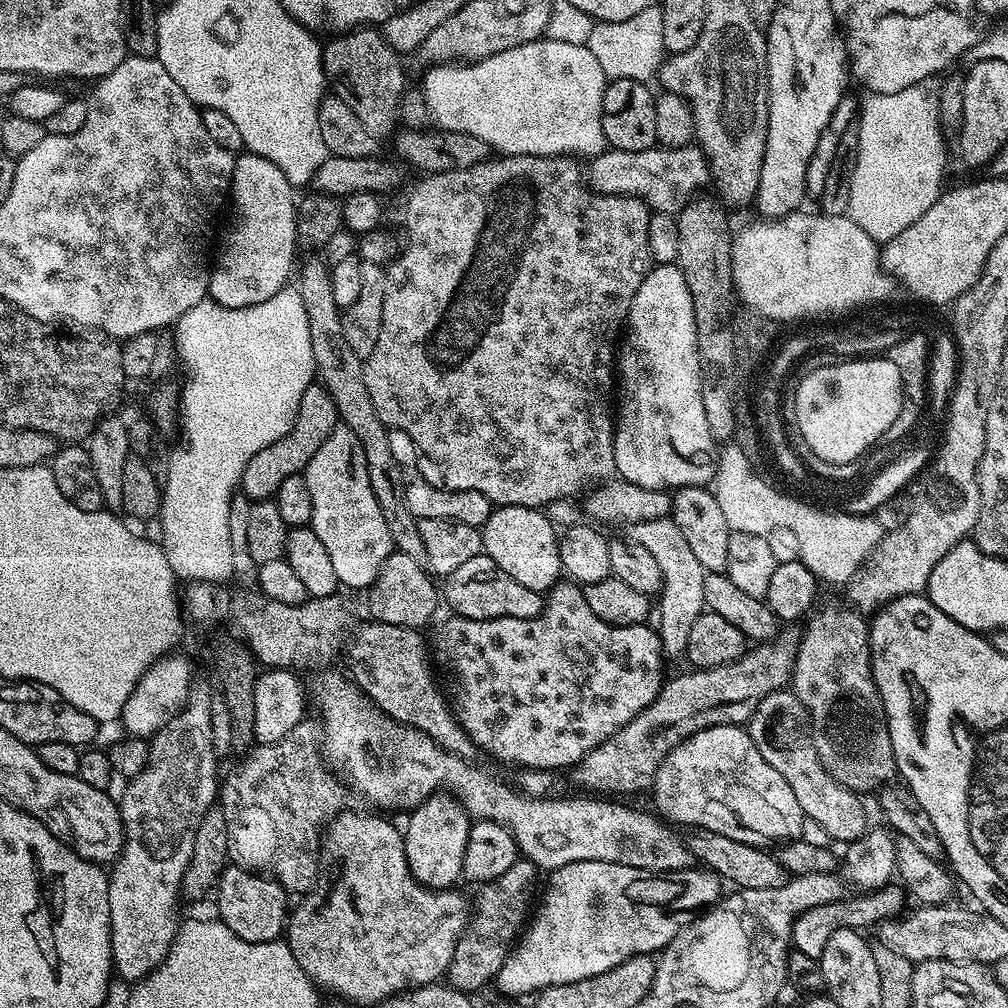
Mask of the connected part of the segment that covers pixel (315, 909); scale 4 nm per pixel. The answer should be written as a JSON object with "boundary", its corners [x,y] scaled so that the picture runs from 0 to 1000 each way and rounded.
{"boundary":[[[342,804],[337,809],[332,810],[322,821],[319,830],[319,849],[323,854],[323,869],[329,874],[325,877],[321,889],[311,888],[309,891],[302,891],[298,898],[289,902],[284,914],[284,936],[292,946],[296,958],[310,971],[310,975],[314,981],[322,985],[330,984],[333,988],[338,988],[341,992],[346,992],[349,996],[369,996],[376,998],[381,992],[385,992],[392,985],[400,984],[407,980],[417,980],[421,976],[432,976],[443,965],[446,954],[452,945],[452,937],[463,926],[466,920],[466,897],[463,897],[452,883],[441,883],[439,881],[425,881],[422,877],[417,877],[411,871],[411,867],[405,858],[403,843],[401,842],[401,826],[395,820],[392,821],[385,813],[380,813],[377,810],[368,810],[365,806],[348,806]]]}

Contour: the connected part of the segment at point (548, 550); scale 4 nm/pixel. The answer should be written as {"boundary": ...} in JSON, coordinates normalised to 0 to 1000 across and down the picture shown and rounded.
{"boundary":[[[498,500],[489,503],[478,525],[479,551],[486,553],[510,577],[526,581],[526,585],[543,588],[557,574],[556,537],[554,527],[535,504]]]}

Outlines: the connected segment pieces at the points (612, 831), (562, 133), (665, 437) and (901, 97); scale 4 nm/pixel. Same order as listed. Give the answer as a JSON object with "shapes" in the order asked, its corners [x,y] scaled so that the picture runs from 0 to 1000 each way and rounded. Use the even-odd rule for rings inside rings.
{"shapes":[[[[329,667],[323,668],[313,683],[313,698],[317,701],[322,755],[330,766],[340,771],[348,781],[350,778],[367,797],[374,798],[377,802],[408,804],[414,802],[423,791],[442,784],[445,790],[451,790],[469,814],[485,813],[502,819],[512,833],[515,848],[530,855],[536,863],[565,859],[565,855],[609,855],[642,865],[675,865],[679,861],[688,860],[688,850],[682,836],[669,830],[661,821],[663,819],[650,809],[647,811],[639,806],[630,806],[617,799],[617,796],[605,798],[601,792],[548,794],[549,792],[522,790],[507,777],[499,778],[486,767],[471,762],[471,757],[462,755],[449,746],[443,746],[423,727],[416,726],[414,722],[406,722],[404,718],[396,718],[394,714],[381,709],[348,674],[340,675]]],[[[537,38],[530,42],[522,42],[518,46],[510,46],[510,50],[495,52],[489,56],[483,56],[477,60],[467,62],[449,62],[447,63],[434,63],[426,66],[421,75],[419,90],[423,103],[426,105],[429,114],[428,122],[434,128],[442,131],[461,131],[470,133],[478,141],[484,143],[485,148],[502,155],[566,155],[568,157],[586,157],[595,154],[600,150],[601,140],[597,129],[597,97],[599,96],[599,84],[601,82],[597,66],[586,54],[583,45],[569,45],[568,43],[548,41]]],[[[651,262],[640,272],[637,284],[633,284],[633,292],[629,292],[621,318],[621,332],[613,349],[613,385],[609,450],[614,475],[633,483],[658,486],[701,481],[710,470],[712,452],[709,447],[706,449],[708,438],[704,421],[700,419],[700,407],[696,407],[688,300],[681,276],[671,262]]],[[[908,83],[891,93],[864,92],[865,99],[856,100],[851,111],[851,161],[843,177],[843,204],[840,213],[857,226],[859,232],[884,236],[895,232],[899,224],[913,217],[913,211],[929,199],[933,182],[937,179],[937,146],[938,140],[933,134],[933,114],[930,96],[921,92],[917,85]]]]}

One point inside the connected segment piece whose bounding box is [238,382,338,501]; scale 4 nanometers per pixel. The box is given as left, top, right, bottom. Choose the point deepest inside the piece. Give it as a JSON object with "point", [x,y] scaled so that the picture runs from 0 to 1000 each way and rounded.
{"point":[313,417]}

